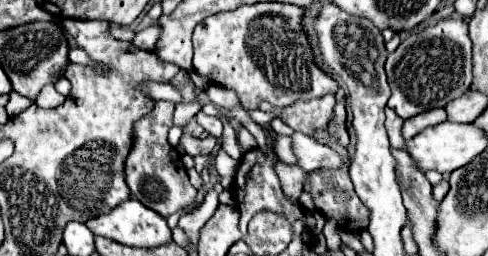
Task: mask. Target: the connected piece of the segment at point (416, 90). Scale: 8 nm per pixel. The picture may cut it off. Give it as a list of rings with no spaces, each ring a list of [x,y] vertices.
[[[448,18],[422,32],[410,34],[388,56],[386,74],[392,88],[388,106],[394,108],[400,118],[412,118],[426,110],[444,108],[472,84],[472,42],[468,36],[468,22],[462,18]]]

